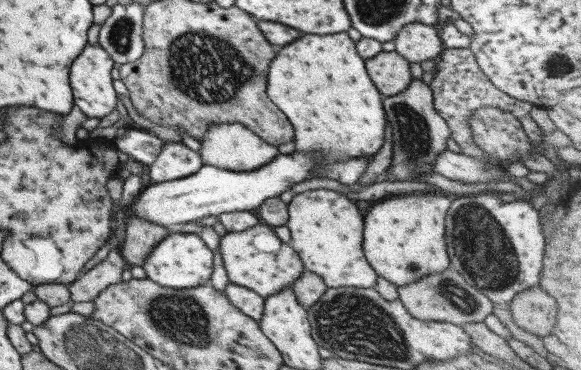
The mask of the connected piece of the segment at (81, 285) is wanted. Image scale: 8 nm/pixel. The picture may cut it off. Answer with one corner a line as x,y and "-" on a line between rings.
111,249
103,260
87,270
73,283
69,283
68,293
73,302
89,302
107,286
121,282
121,271
127,262
117,249

